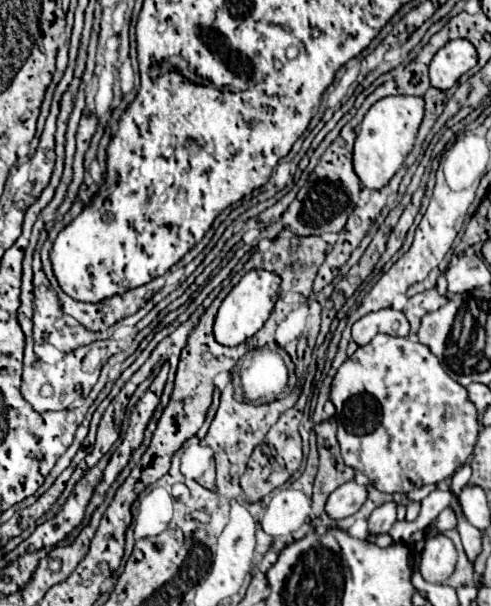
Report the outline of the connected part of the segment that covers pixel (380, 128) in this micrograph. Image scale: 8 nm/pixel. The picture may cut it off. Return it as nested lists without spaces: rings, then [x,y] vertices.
[[[404,95],[382,97],[368,109],[360,125],[360,133],[356,135],[352,153],[354,173],[358,175],[360,183],[366,189],[382,189],[396,175],[396,171],[402,167],[404,159],[414,147],[414,137],[422,123],[422,115],[424,115],[422,97],[404,97]]]

